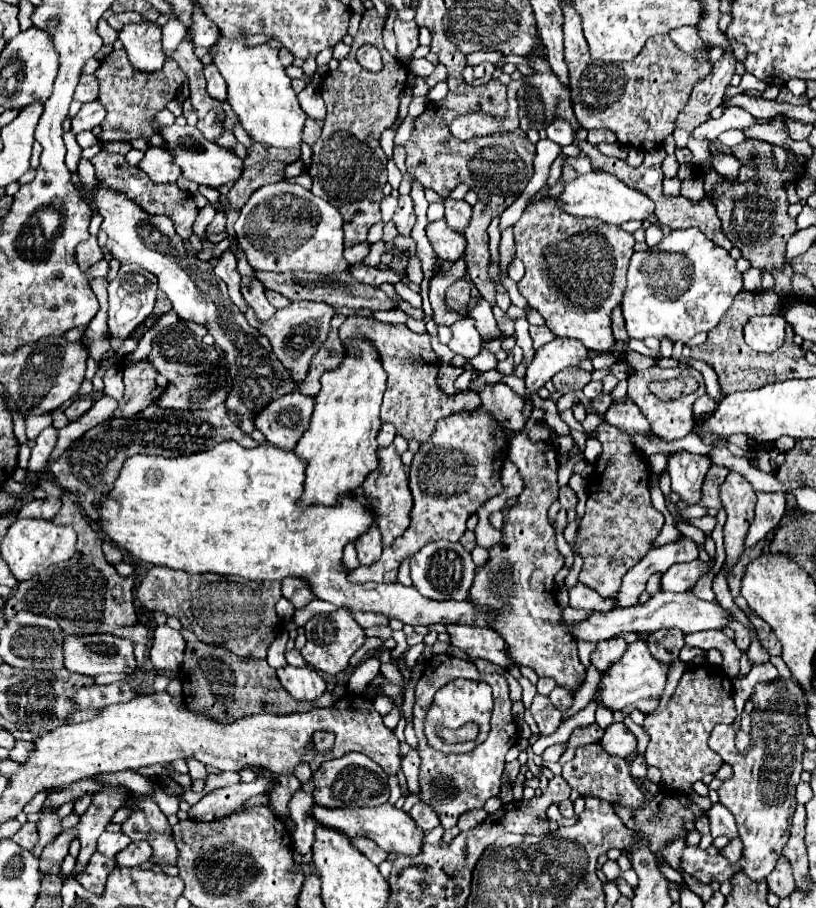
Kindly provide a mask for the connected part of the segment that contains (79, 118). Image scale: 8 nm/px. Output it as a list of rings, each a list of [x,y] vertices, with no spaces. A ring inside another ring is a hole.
[[[95,100],[91,104],[83,104],[81,110],[77,112],[77,116],[71,120],[71,130],[73,134],[79,134],[83,130],[93,130],[95,126],[99,126],[105,118],[107,110]]]

